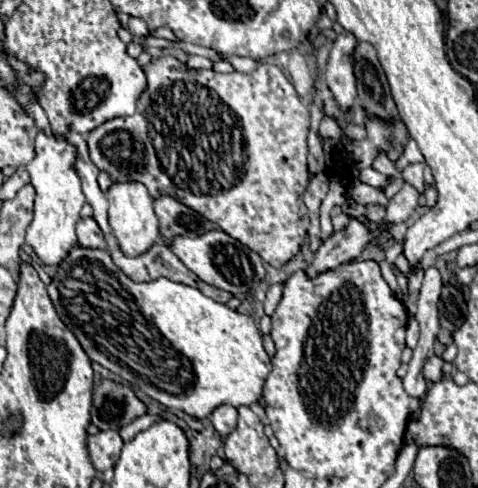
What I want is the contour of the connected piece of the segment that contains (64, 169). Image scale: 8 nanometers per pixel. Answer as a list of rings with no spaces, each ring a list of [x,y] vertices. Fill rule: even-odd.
[[[40,131],[36,135],[36,157],[26,165],[30,181],[36,189],[34,221],[26,229],[26,243],[46,265],[58,265],[60,259],[64,259],[64,255],[68,255],[68,251],[76,245],[76,223],[86,197],[82,193],[82,181],[74,163],[76,147],[68,141],[68,133],[46,135]]]

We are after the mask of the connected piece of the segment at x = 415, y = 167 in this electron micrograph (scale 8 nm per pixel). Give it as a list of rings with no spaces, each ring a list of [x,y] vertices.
[[[412,163],[408,165],[404,171],[402,171],[402,177],[406,183],[414,185],[420,193],[424,191],[424,181],[422,181],[422,169],[424,169],[424,163]]]

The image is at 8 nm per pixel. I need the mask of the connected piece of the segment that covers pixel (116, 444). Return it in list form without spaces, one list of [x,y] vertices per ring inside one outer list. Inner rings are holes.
[[[100,431],[96,435],[88,435],[86,445],[88,445],[88,453],[96,471],[106,471],[120,457],[124,443],[118,431]]]

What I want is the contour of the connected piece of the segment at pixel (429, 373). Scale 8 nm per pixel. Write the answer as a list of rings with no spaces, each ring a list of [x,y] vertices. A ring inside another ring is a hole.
[[[434,355],[432,359],[428,359],[428,363],[424,365],[424,371],[422,371],[426,383],[436,383],[436,381],[440,381],[442,375],[444,375],[442,367],[444,367],[444,361],[442,361],[440,357]]]

